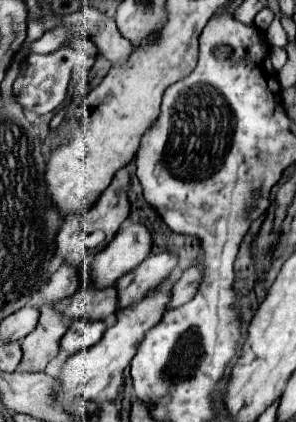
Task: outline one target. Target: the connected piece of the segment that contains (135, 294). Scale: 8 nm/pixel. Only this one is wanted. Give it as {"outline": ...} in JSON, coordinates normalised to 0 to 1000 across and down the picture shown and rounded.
{"outline":[[[571,600],[503,604],[476,628],[416,652],[395,671],[395,737],[470,718],[497,694],[544,680],[598,628],[598,609]]]}

